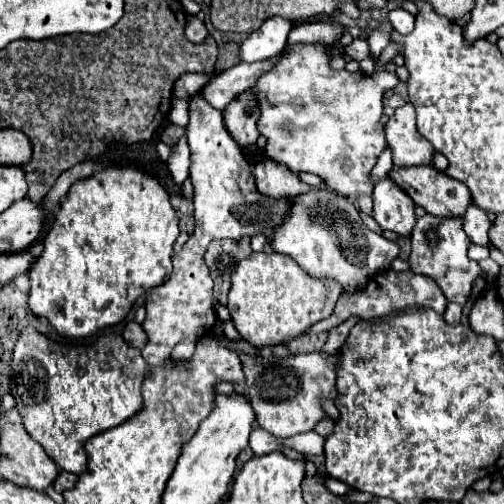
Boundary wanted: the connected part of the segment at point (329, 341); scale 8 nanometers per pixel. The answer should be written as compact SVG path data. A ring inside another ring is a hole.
M350 317L350 321L344 321L344 323L340 323L338 327L332 327L332 329L328 331L328 337L326 337L320 353L326 355L326 357L328 357L328 355L330 355L330 357L336 355L338 349L344 345L346 335L348 335L348 331L354 327L354 323L358 323L358 317Z

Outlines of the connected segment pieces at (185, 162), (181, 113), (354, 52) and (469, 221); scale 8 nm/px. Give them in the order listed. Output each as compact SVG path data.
M182 137L174 147L172 147L172 155L166 161L168 163L168 171L174 179L174 183L182 185L184 179L188 177L188 167L190 167L190 149L188 149L188 141L186 137Z
M174 99L168 119L170 119L170 123L174 123L178 127L186 127L188 125L188 101L186 99Z
M354 39L348 47L344 47L344 53L354 61L362 61L362 59L366 59L370 55L366 39Z
M470 205L464 213L464 231L476 245L486 245L488 243L488 229L490 229L490 219L486 211L478 209L476 205Z

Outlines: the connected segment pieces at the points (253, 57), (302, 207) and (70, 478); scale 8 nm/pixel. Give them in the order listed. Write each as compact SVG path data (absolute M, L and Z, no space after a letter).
M270 17L258 31L244 39L244 43L240 45L240 59L254 63L278 55L284 49L286 37L292 27L294 23L284 17Z
M312 189L304 195L296 195L292 199L292 205L288 207L288 217L284 217L282 225L278 225L272 231L272 249L276 253L290 255L312 277L336 279L344 287L344 291L348 291L348 293L362 289L368 283L368 279L372 279L376 273L388 271L390 263L398 257L398 245L396 243L392 243L392 241L384 239L382 235L370 231L364 225L364 221L360 219L358 209L346 197L332 193L328 189Z
M60 471L58 477L56 477L56 481L54 481L54 489L56 489L58 493L62 493L62 491L66 491L66 489L72 489L74 483L76 483L76 479L78 479L78 475L72 475L72 473L66 473L66 471Z

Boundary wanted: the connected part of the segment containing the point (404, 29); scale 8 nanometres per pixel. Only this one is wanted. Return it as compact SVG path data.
M402 7L392 9L392 11L388 13L388 21L390 21L392 27L394 27L398 33L402 33L402 35L412 33L412 29L414 29L414 17L412 17L408 11L404 11Z

